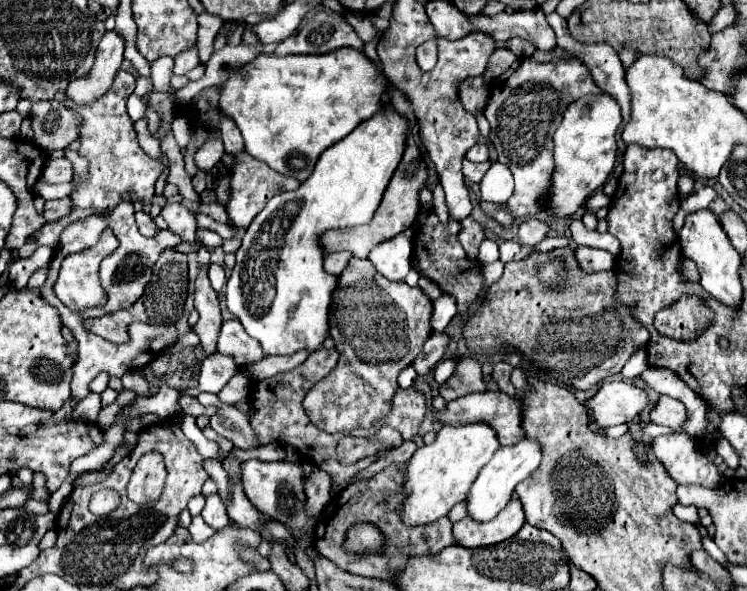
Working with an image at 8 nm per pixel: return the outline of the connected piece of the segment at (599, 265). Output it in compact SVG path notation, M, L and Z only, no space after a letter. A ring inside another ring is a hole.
M580 245L576 249L576 257L582 269L586 269L588 273L596 273L596 271L606 271L606 269L614 269L614 261L616 257L608 251L602 249L592 249L592 247L584 247Z

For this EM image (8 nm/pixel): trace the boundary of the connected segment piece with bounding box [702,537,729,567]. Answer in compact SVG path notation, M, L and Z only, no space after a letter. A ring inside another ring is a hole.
M710 537L702 539L703 549L723 567L726 567L729 561L721 549L711 539Z

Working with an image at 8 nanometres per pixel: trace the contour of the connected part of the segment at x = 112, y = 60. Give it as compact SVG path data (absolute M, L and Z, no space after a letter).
M106 31L98 45L92 73L87 77L72 80L68 85L68 97L72 97L72 101L76 101L78 105L92 103L112 85L112 79L118 73L122 61L124 37L116 31Z

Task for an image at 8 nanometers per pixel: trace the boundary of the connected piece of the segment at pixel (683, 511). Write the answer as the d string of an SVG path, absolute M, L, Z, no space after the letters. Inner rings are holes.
M674 505L674 515L682 521L688 521L688 523L694 523L698 525L700 523L700 517L698 517L698 507L680 507L680 505Z

